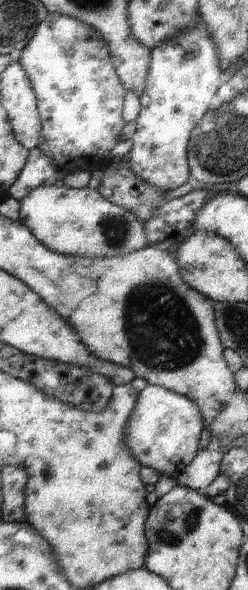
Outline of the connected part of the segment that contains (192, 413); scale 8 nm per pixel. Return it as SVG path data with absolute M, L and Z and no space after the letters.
M148 385L138 393L137 402L125 428L125 444L133 456L139 456L139 464L157 475L180 473L197 456L199 439L203 432L200 408L185 396L175 394L160 386Z

